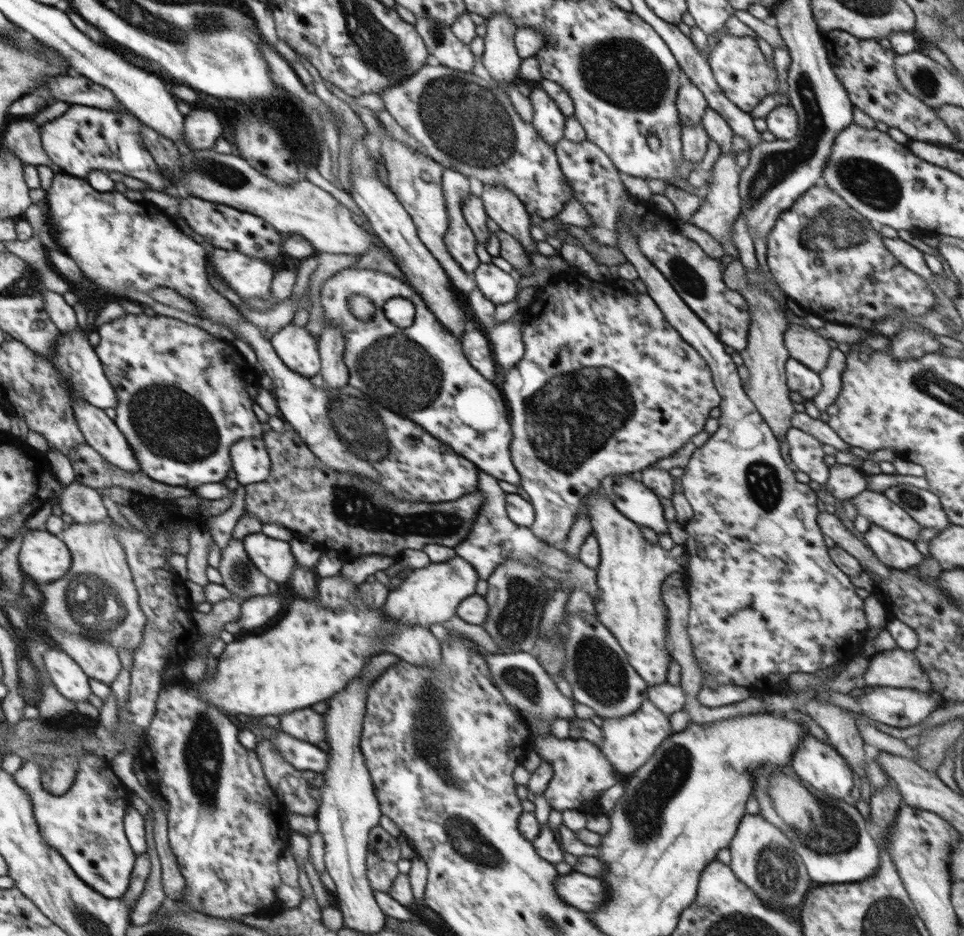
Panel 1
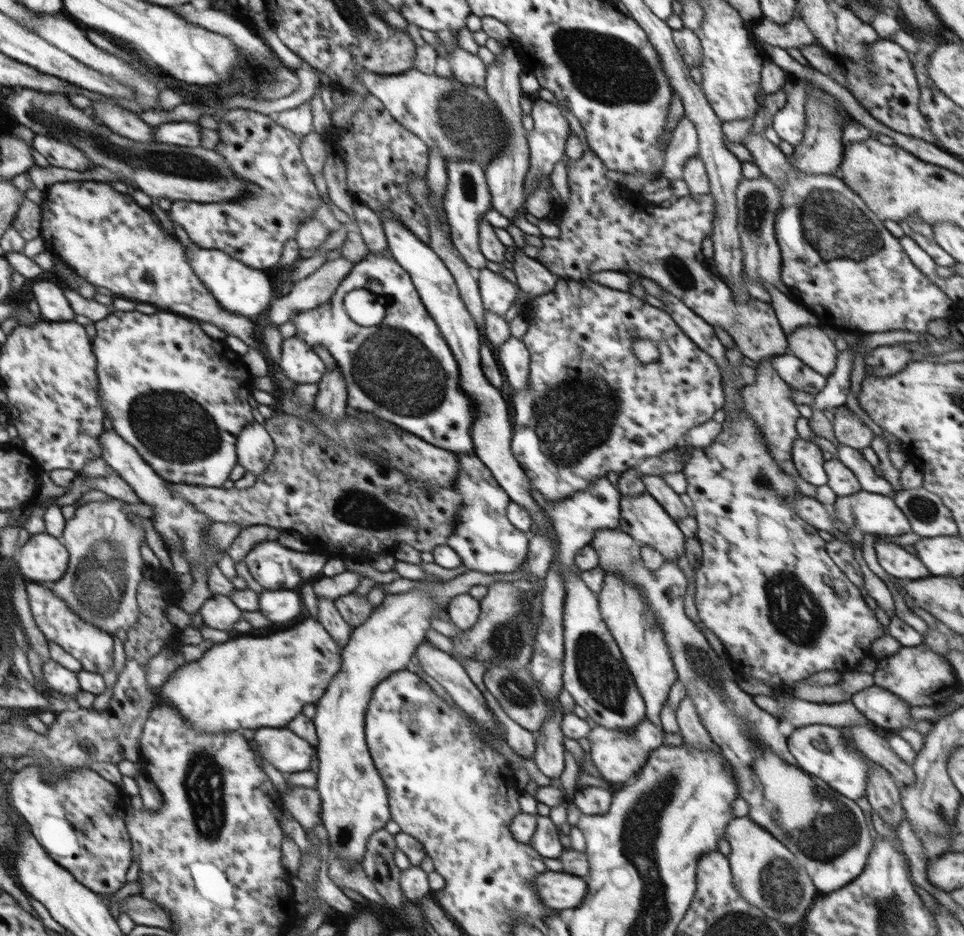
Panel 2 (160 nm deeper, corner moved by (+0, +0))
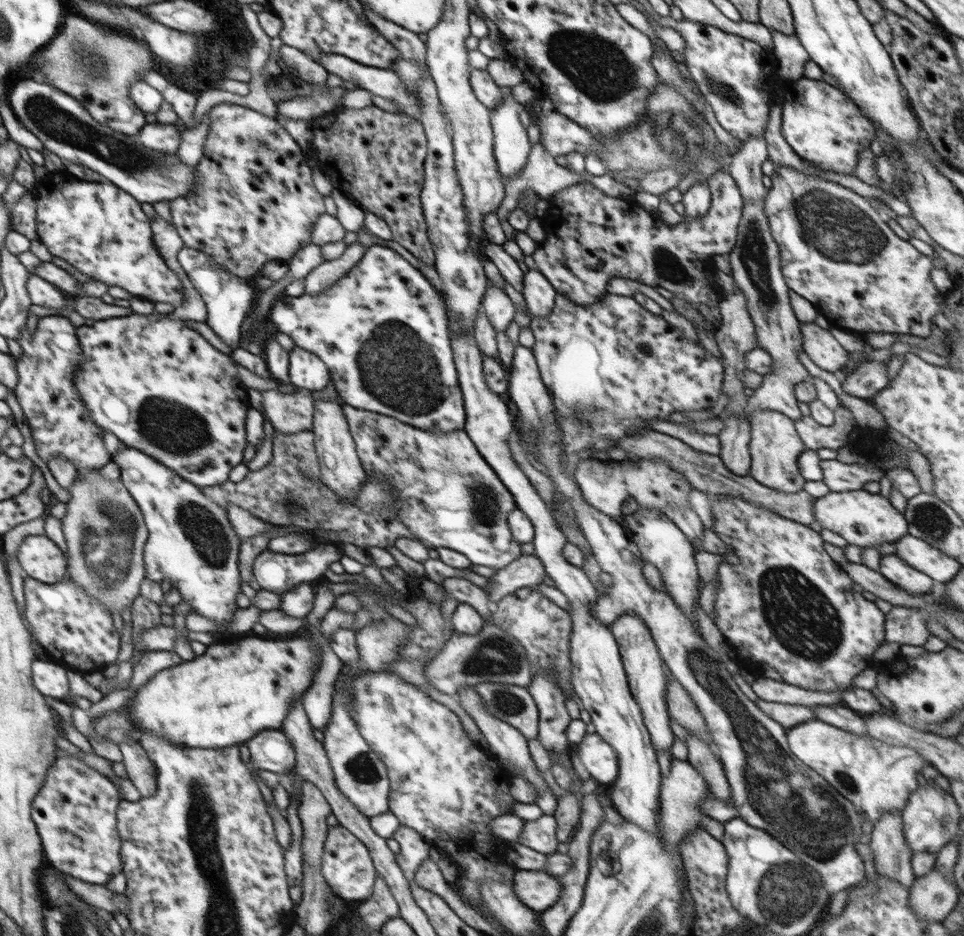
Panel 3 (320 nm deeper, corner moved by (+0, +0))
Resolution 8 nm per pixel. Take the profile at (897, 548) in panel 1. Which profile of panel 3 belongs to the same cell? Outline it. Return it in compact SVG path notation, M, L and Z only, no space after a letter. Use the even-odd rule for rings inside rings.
M896 554L882 556L877 572L882 574L890 583L896 585L896 587L910 594L931 592L932 585L934 584L932 578L911 568Z

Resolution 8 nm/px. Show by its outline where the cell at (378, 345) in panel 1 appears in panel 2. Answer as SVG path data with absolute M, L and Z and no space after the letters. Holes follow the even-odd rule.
M389 248L379 253L368 252L362 260L354 263L350 274L338 285L328 302L294 313L291 322L296 327L295 336L298 339L302 339L310 348L322 345L334 357L347 388L347 406L384 418L444 450L475 454L471 437L475 406L471 398L465 395L465 391L461 390L458 363L422 302L410 275L398 264ZM352 289L369 290L384 299L386 314L380 324L360 326L349 317L343 300Z

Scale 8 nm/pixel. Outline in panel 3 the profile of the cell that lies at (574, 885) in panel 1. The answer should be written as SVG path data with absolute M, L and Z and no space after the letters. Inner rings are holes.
M516 870L511 882L515 895L533 911L549 909L561 895L558 877L542 871Z

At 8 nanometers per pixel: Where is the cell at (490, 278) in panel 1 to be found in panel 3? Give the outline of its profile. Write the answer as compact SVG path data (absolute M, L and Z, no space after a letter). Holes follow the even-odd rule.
M489 282L486 294L481 300L481 308L484 309L486 318L498 333L505 332L513 321L516 305L512 303L504 289Z

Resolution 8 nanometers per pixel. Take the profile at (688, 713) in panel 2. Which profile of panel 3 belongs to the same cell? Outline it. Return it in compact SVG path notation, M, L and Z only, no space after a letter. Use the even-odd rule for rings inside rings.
M691 732L688 733L686 741L688 747L687 761L704 777L714 799L731 800L731 788L720 759L714 756L709 744Z

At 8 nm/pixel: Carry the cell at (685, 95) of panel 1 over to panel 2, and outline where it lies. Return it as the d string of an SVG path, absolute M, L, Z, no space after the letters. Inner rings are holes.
M684 115L673 131L670 144L665 149L665 165L661 174L669 181L680 179L686 161L697 154L699 154L699 141L696 127Z

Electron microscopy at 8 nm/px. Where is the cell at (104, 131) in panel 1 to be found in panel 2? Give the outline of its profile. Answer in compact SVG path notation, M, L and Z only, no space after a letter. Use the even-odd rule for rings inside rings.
M35 135L31 146L48 160L49 166L80 172L94 168L93 162L81 150L70 146L70 142L50 139L46 135Z

